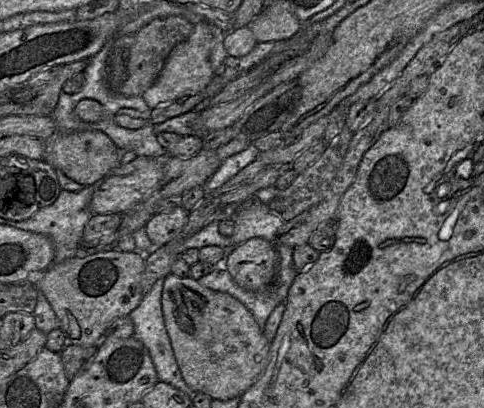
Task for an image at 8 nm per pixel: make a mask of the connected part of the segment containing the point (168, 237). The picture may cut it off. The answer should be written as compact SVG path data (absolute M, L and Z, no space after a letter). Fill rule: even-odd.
M180 203L169 211L155 214L145 225L146 233L154 247L172 242L188 219L187 211Z

